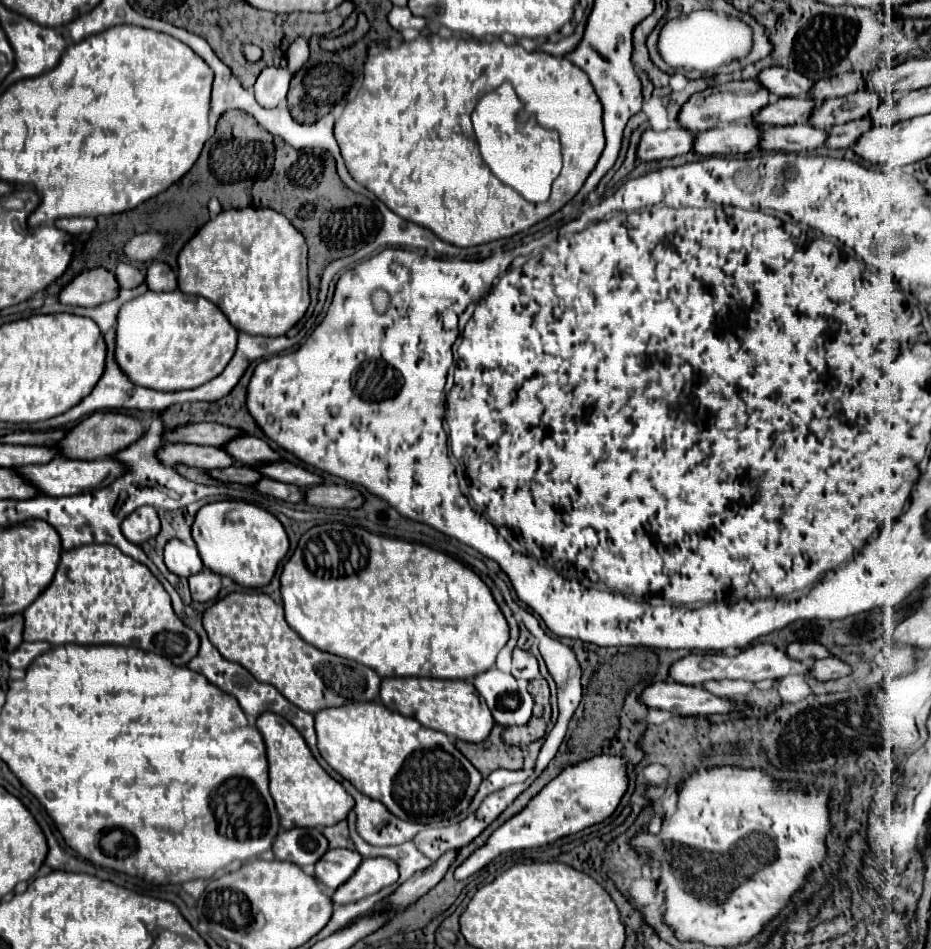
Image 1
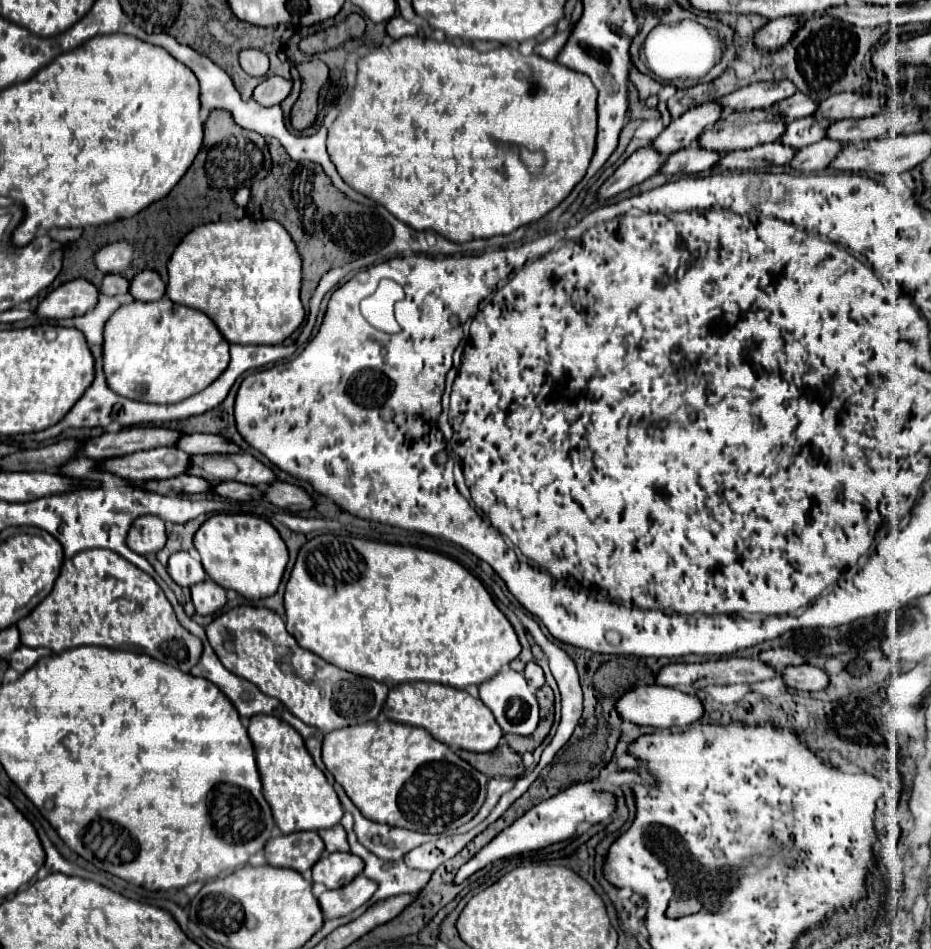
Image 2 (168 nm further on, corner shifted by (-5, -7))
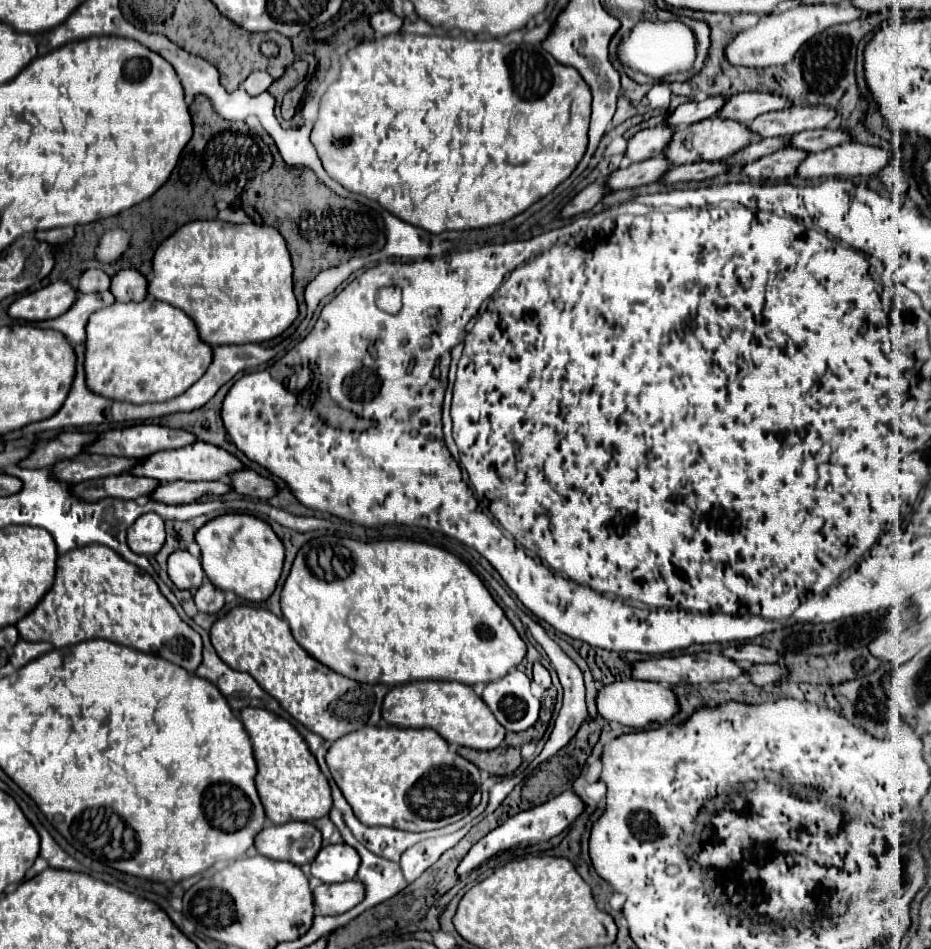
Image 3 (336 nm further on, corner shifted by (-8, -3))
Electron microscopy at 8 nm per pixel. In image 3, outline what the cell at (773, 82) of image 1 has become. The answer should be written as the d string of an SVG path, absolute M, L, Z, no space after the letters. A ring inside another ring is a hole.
M706 97L706 99L694 99L688 103L682 103L680 107L674 109L674 113L670 113L666 117L666 125L670 129L678 129L680 125L690 125L690 123L698 123L702 119L714 117L718 113L718 109L722 107L722 103L726 101L726 97Z

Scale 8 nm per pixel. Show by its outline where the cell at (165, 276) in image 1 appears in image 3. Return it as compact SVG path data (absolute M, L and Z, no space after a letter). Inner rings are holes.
M122 269L110 279L110 293L116 301L144 301L146 299L146 279L134 269Z

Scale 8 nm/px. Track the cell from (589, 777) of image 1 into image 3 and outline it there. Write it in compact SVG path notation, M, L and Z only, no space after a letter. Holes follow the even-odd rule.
M564 791L564 793L560 793L558 797L554 797L554 799L546 801L546 803L542 803L542 805L536 805L536 807L532 807L532 809L528 809L528 811L520 811L520 813L516 813L514 817L510 817L508 821L504 821L500 827L496 827L494 831L490 831L486 837L482 837L482 839L466 853L466 857L460 861L456 873L458 873L458 875L464 875L464 873L472 871L474 867L478 867L482 861L486 861L488 857L492 857L494 853L506 851L506 849L518 845L520 841L548 841L548 839L560 835L564 829L568 829L568 827L574 823L574 819L576 819L582 811L584 811L584 803L582 803L582 799L580 799L574 791Z

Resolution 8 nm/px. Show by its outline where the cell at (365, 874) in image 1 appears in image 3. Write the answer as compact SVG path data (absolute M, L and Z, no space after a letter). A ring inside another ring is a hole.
M358 879L344 883L322 883L314 889L314 905L322 915L338 915L364 899L364 885Z

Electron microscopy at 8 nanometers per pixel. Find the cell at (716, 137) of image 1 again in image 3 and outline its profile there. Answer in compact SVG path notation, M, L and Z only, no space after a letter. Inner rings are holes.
M664 157L632 163L630 167L620 167L616 171L612 171L606 177L604 187L608 191L618 191L618 189L634 189L640 185L648 185L648 183L658 181L668 171L668 167L670 165L666 163Z

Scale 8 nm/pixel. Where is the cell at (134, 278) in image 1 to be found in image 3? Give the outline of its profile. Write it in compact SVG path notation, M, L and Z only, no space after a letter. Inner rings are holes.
M88 269L78 277L76 291L92 293L92 291L106 291L108 287L110 287L110 277L102 269Z

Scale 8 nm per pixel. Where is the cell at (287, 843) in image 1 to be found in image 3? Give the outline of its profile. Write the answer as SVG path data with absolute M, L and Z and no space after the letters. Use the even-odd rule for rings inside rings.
M300 821L264 827L254 837L254 847L260 855L274 861L288 861L298 867L310 865L314 861L316 853L320 851L320 843L320 831L314 825Z

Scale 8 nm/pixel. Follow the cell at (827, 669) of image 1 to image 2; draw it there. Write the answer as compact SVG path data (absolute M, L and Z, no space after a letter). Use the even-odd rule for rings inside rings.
M799 665L787 667L781 671L785 683L799 691L823 691L829 685L829 675L813 665Z

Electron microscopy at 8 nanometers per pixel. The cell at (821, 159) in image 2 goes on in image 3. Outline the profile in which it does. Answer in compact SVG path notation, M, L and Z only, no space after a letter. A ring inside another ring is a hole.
M784 147L782 151L776 151L762 161L754 161L742 169L742 173L752 179L752 181L778 181L778 179L788 179L794 175L796 167L800 165L802 159L808 155L800 149Z

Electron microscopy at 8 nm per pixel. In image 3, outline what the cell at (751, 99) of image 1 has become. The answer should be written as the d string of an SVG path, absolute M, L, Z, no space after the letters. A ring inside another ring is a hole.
M654 127L654 129L644 129L638 131L634 137L628 139L626 147L626 157L630 161L646 161L660 157L662 151L666 149L666 143L670 143L670 135L674 131L670 127Z

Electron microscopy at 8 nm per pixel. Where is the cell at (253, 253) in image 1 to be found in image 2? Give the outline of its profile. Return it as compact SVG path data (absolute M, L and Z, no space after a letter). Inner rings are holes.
M227 219L195 227L175 247L169 263L167 297L175 303L207 313L229 343L241 345L279 345L305 321L305 307L301 303L303 259L295 241L281 223L271 219Z

